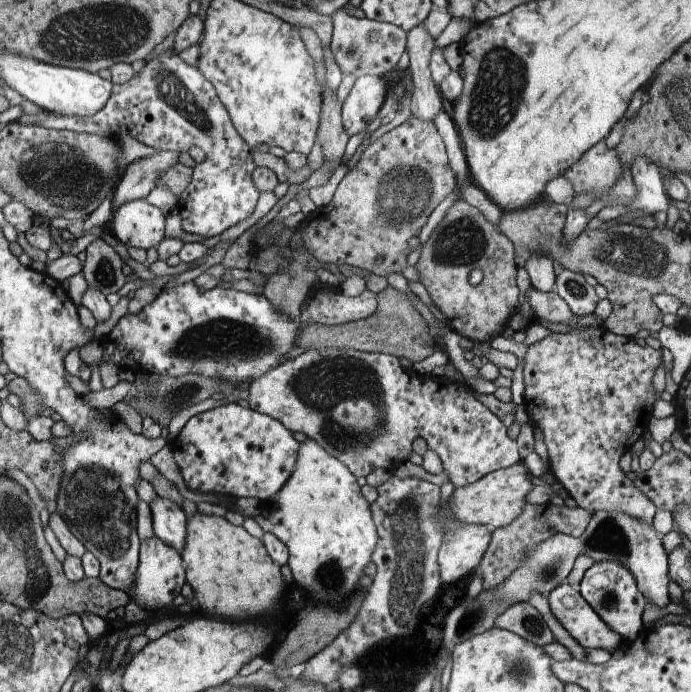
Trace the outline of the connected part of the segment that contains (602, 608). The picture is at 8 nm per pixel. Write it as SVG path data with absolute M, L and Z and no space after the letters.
M595 562L584 574L579 587L580 594L589 602L596 614L622 638L631 643L643 633L643 610L647 608L647 598L638 588L634 575L619 562Z

